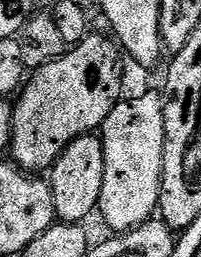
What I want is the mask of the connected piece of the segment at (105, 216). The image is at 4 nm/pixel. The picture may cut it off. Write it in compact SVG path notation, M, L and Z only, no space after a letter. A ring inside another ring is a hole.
M161 92L127 96L104 119L100 136L104 147L104 187L100 187L97 212L115 234L139 229L158 213L162 190L166 120L164 97Z

